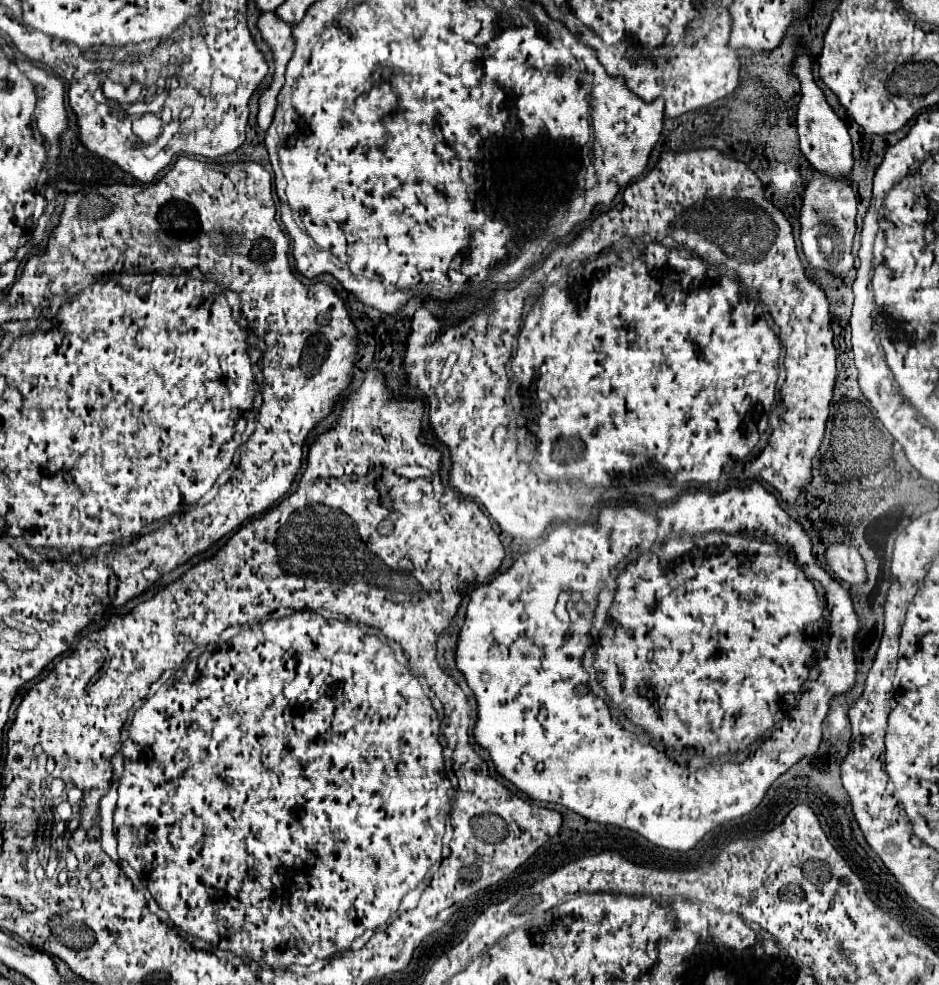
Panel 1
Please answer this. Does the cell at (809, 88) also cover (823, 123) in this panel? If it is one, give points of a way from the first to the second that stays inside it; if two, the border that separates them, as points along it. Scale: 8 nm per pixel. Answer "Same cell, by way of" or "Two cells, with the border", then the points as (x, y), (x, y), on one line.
Same cell, by way of (813, 106)

